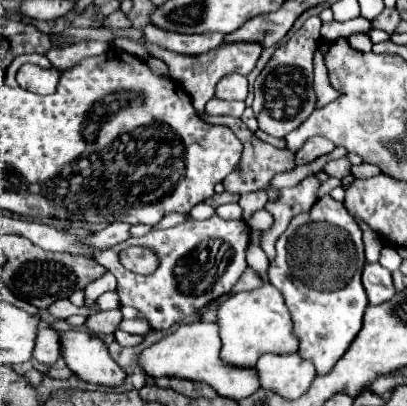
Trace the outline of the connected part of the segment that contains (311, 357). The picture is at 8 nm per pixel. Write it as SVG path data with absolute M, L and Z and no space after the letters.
M330 195L318 199L310 213L294 217L286 233L276 241L276 259L268 269L270 283L284 295L294 323L292 333L300 341L298 355L314 363L316 375L330 373L334 363L346 353L350 341L354 341L362 329L362 317L368 305L360 283L362 267L362 229L344 205Z

